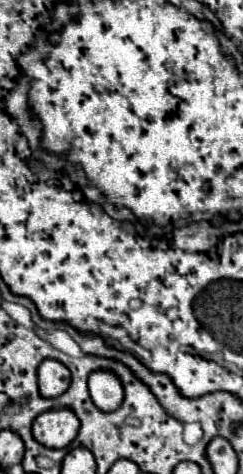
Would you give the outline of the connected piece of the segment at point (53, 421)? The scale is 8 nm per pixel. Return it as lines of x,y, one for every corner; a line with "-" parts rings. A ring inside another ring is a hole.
69,407
45,411
33,421
33,437
51,449
67,447
79,433
79,419

